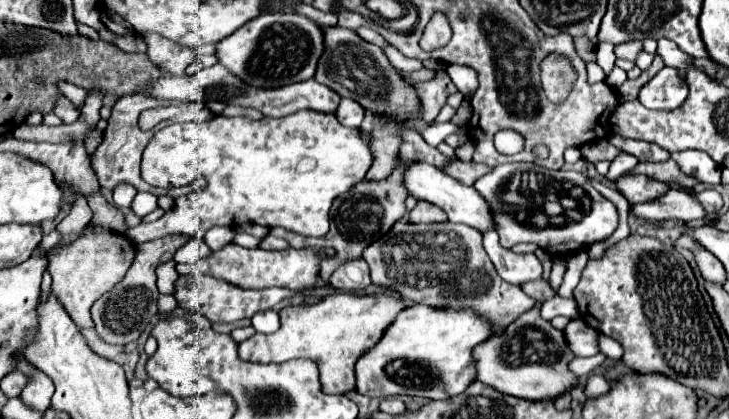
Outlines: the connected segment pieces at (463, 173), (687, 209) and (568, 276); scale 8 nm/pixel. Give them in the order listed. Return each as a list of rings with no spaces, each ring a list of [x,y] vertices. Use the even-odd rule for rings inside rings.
[[[451,161],[449,167],[445,169],[445,173],[449,173],[451,177],[455,177],[457,181],[461,181],[463,185],[473,185],[479,177],[487,175],[491,171],[491,167],[487,165],[479,165],[479,163],[461,163],[461,161]]]
[[[671,189],[661,201],[651,201],[649,205],[635,205],[633,207],[637,217],[645,219],[681,219],[681,221],[695,221],[705,219],[705,209],[693,197],[693,193],[683,193]]]
[[[585,249],[573,253],[569,259],[567,259],[567,273],[565,273],[565,279],[563,279],[563,285],[559,289],[559,295],[563,297],[571,297],[573,295],[573,289],[581,277],[581,271],[585,269],[585,263],[589,261],[589,255]]]

